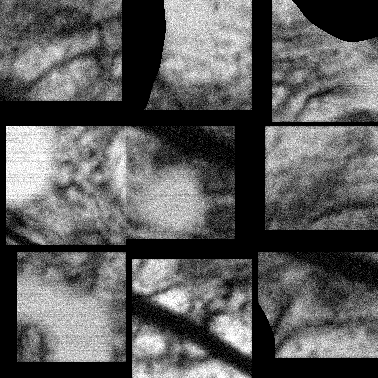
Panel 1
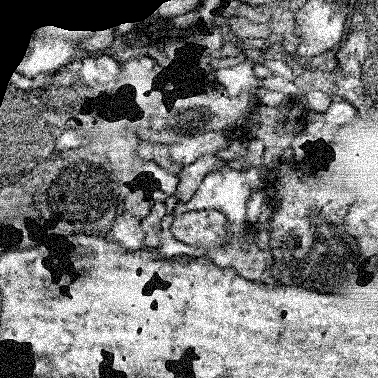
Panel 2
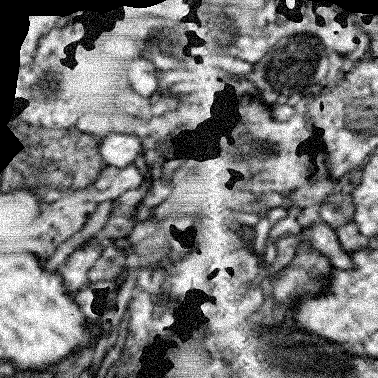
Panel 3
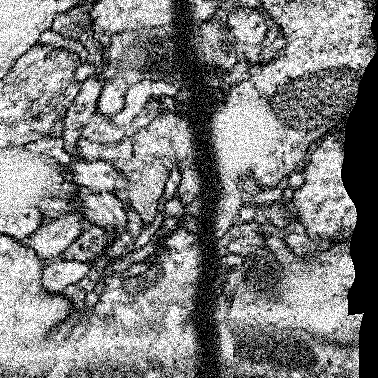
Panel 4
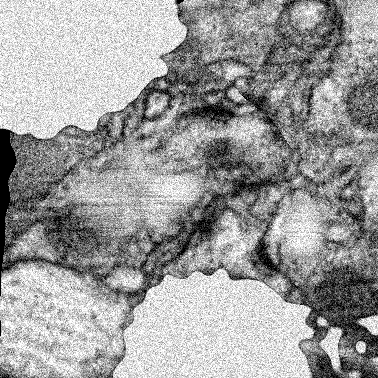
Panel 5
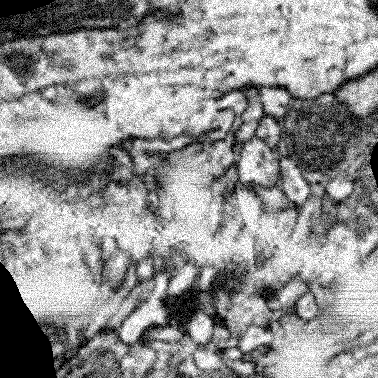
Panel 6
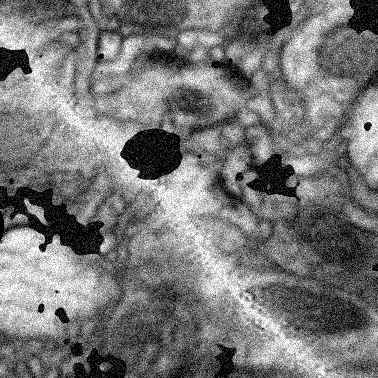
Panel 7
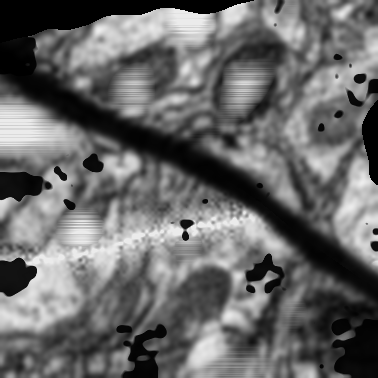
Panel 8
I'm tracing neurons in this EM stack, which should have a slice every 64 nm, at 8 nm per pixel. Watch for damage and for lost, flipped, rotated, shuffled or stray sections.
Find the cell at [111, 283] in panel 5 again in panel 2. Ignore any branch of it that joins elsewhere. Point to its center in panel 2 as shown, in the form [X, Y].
[128, 231]

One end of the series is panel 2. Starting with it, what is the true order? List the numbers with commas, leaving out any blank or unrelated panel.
2, 6, 1, 5, 7, 4, 3, 8

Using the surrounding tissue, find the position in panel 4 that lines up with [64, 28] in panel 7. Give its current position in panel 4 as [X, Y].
[73, 78]

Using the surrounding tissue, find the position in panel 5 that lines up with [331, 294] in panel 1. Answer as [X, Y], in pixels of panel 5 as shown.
[58, 242]

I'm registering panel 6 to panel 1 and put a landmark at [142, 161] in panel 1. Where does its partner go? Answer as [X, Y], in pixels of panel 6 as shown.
[117, 87]

